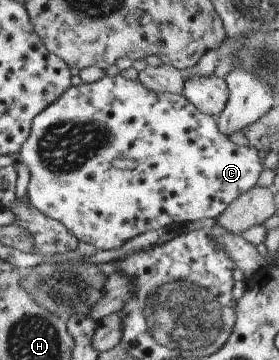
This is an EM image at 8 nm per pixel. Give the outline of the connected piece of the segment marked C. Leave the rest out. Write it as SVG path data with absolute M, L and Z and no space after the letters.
M121 75L105 76L91 83L81 83L77 86L70 85L52 104L39 112L31 120L28 138L24 140L17 152L16 161L22 162L28 170L29 181L26 185L26 197L38 212L44 216L62 223L76 240L90 244L94 250L110 250L120 248L126 240L143 234L148 230L158 230L172 224L188 224L206 218L214 218L226 210L230 202L242 196L246 190L256 186L256 180L262 172L261 159L258 158L257 149L252 145L236 146L224 134L218 132L215 125L216 119L200 112L192 106L181 94L155 93L146 90L136 80L129 80Z

